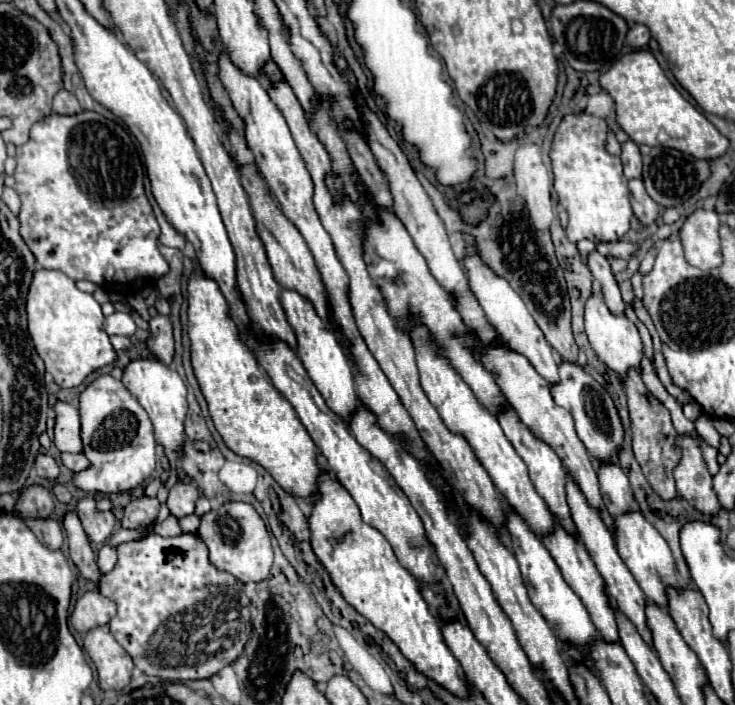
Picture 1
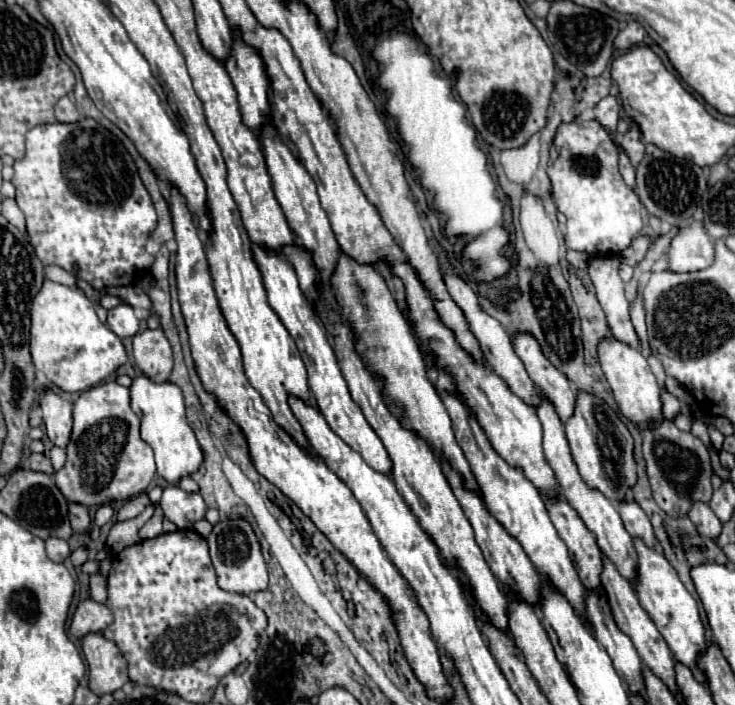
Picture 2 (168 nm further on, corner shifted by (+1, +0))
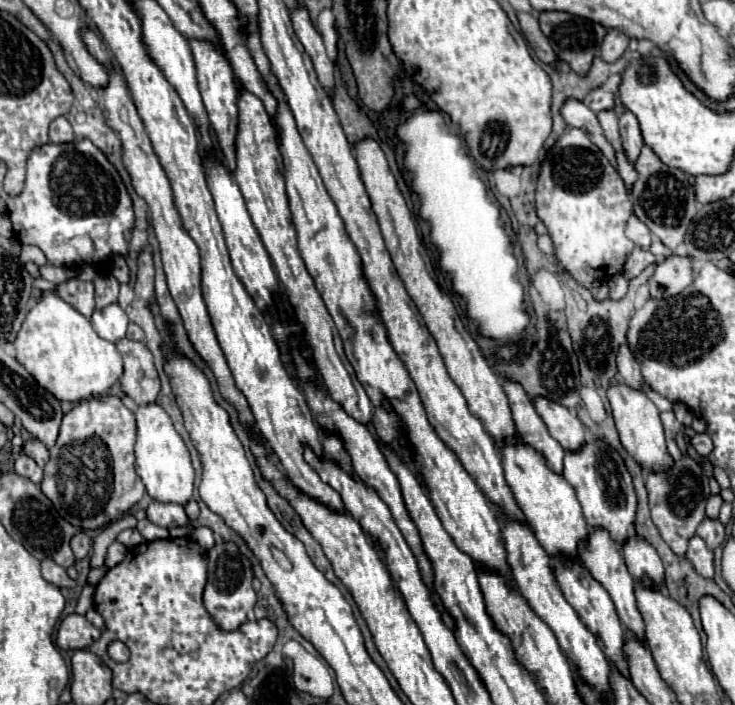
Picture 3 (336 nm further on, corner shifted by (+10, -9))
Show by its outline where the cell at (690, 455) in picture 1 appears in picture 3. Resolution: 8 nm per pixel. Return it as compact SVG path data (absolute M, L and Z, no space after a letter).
M694 535L690 537L688 543L688 551L686 557L690 559L690 563L694 565L694 569L702 575L702 577L712 577L714 575L714 565L712 565L712 551L706 547L706 543L702 541L702 537Z

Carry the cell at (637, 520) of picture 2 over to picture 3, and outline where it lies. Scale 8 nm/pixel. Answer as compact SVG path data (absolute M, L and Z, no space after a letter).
M632 535L622 545L624 561L628 571L648 587L660 587L664 579L664 567L656 549L638 535Z

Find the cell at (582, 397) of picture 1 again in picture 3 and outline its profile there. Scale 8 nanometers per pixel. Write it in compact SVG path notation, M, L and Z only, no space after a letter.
M604 439L588 441L576 451L566 451L562 475L576 489L588 527L608 529L612 539L622 545L626 537L632 533L630 529L634 523L636 493L632 487L632 477L618 451L614 451Z

